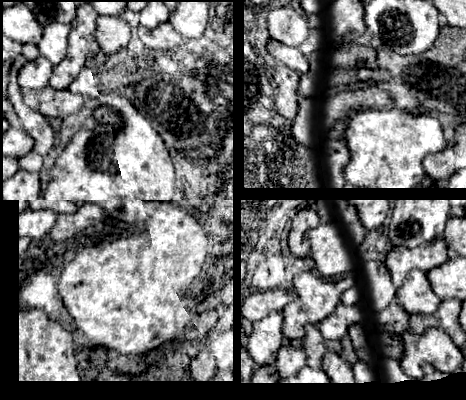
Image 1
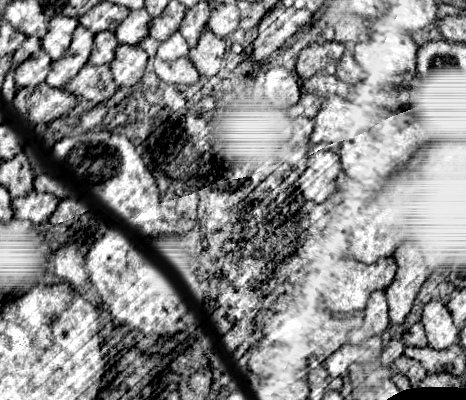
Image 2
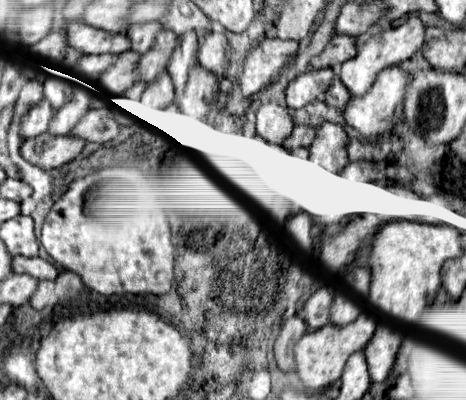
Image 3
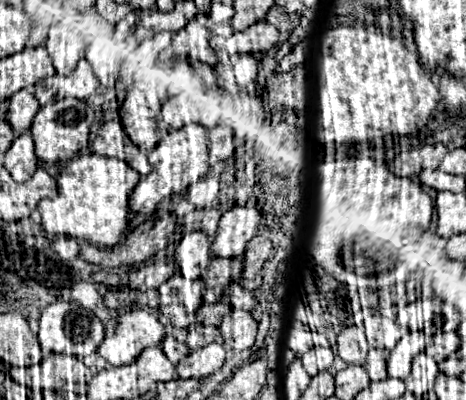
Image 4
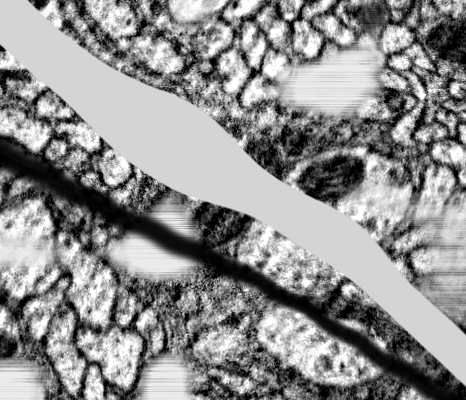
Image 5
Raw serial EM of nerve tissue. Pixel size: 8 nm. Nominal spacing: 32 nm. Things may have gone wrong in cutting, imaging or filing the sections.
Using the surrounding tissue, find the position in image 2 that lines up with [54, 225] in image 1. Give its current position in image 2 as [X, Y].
[54, 209]

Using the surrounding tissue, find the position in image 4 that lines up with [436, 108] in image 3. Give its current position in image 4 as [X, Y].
[72, 328]

